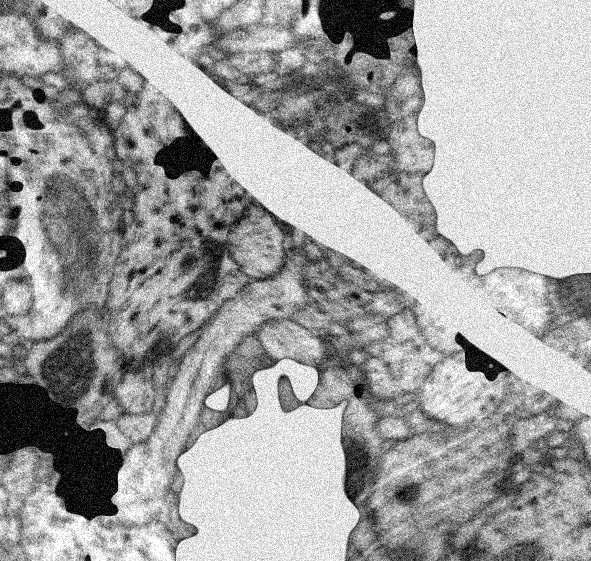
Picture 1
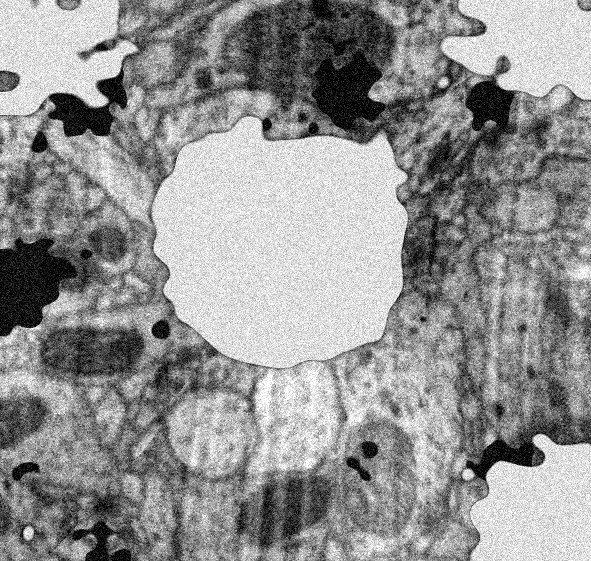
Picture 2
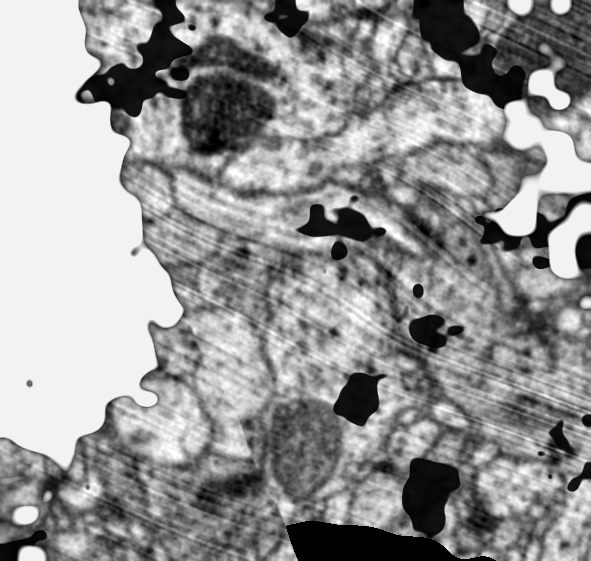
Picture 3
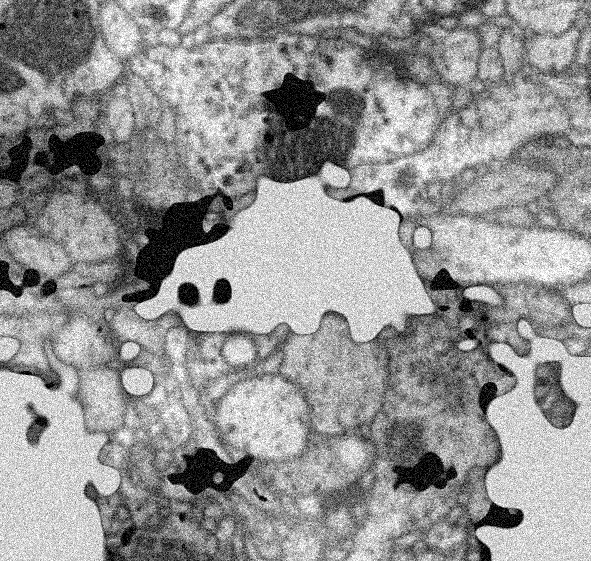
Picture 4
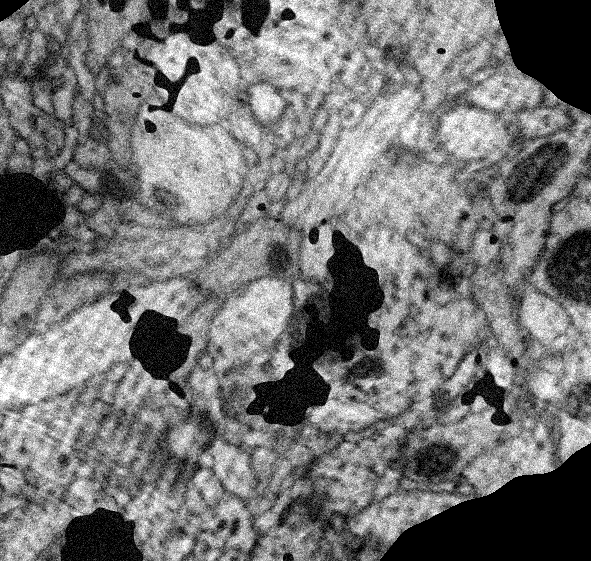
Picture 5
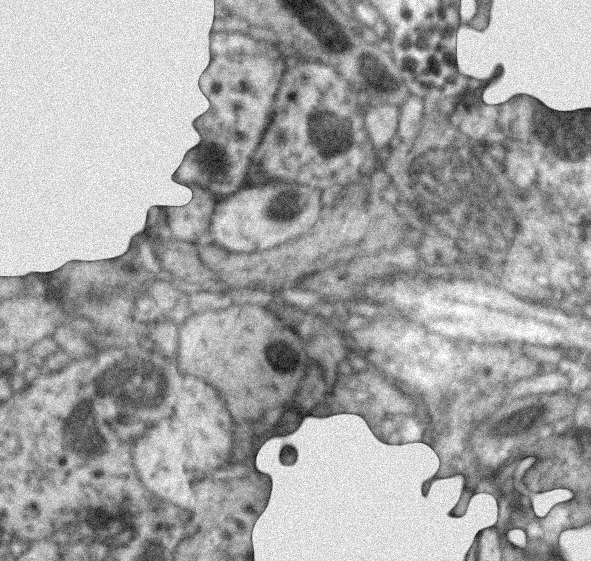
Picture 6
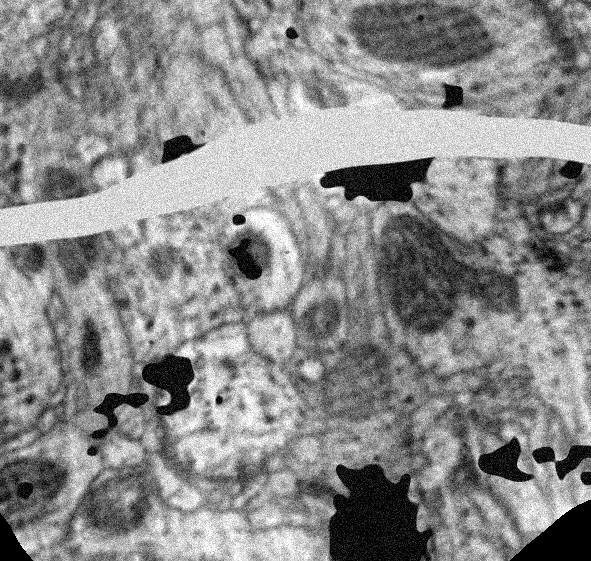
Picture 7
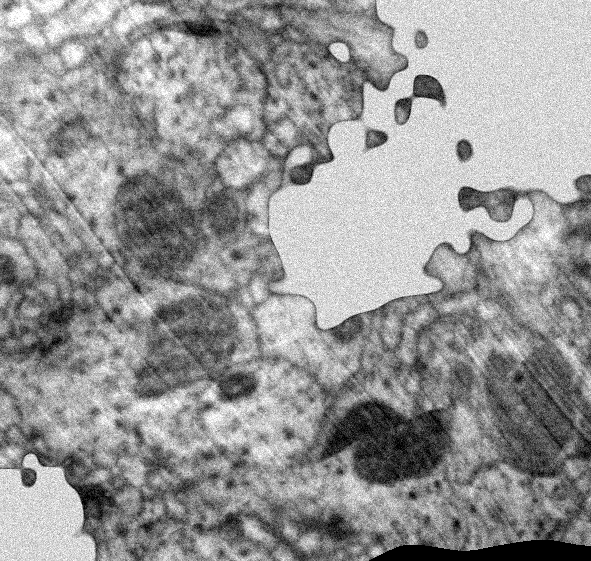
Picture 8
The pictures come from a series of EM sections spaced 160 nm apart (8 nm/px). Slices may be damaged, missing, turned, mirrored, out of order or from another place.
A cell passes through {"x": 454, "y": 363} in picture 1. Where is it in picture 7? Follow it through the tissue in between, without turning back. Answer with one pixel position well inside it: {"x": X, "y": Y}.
{"x": 448, "y": 184}

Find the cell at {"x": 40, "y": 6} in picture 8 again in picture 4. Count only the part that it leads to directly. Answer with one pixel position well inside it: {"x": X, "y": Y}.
{"x": 121, "y": 33}

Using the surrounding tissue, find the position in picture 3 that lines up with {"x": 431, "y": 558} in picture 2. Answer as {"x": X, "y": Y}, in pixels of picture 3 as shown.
{"x": 362, "y": 496}

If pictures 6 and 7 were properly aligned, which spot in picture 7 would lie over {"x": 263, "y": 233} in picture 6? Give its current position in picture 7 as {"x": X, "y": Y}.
{"x": 266, "y": 237}

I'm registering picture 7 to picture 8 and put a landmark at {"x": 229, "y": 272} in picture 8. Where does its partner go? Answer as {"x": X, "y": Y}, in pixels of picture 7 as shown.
{"x": 347, "y": 256}

